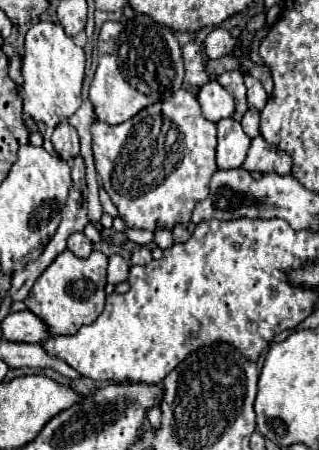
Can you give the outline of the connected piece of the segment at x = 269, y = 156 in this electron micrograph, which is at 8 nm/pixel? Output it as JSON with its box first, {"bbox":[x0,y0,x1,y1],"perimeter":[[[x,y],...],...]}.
{"bbox":[242,136,292,174],"perimeter":[[[256,136],[248,148],[248,156],[242,168],[248,172],[260,172],[260,174],[270,174],[272,170],[276,174],[290,174],[292,158],[276,150],[274,146],[268,146],[268,142],[262,136]]]}

